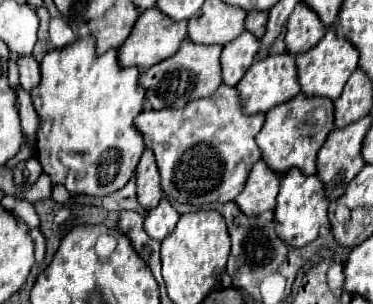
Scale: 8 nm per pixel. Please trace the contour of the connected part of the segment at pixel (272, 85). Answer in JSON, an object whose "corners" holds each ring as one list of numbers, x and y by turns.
{"corners":[[283,52,283,54,269,54,263,60,257,60,251,64,243,80,237,84,237,90,241,94,241,102,247,114,257,114,257,112,267,112,273,106,287,102,295,98,301,92,299,78,297,78,297,64,293,54]]}

